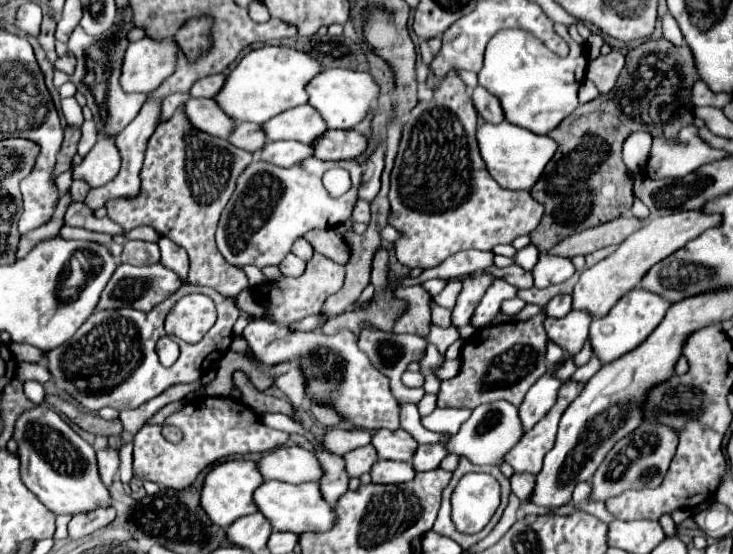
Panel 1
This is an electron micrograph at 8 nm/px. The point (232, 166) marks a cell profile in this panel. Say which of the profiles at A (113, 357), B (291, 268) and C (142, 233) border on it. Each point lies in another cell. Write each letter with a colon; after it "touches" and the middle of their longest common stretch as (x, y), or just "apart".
A: touches (212, 288)
B: apart
C: touches (148, 226)

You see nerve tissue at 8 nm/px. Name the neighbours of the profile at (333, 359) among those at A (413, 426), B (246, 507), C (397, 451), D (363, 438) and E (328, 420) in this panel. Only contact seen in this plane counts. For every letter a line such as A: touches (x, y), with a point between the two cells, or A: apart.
A: touches (399, 416)
B: apart
C: touches (388, 429)
D: touches (359, 428)
E: touches (329, 406)

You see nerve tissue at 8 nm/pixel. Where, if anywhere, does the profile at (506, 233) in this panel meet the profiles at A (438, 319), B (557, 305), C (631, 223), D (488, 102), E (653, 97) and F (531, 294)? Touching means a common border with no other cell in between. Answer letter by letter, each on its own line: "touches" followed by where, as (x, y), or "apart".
A: apart
B: apart
C: apart
D: touches (473, 103)
E: touches (541, 205)
F: apart

